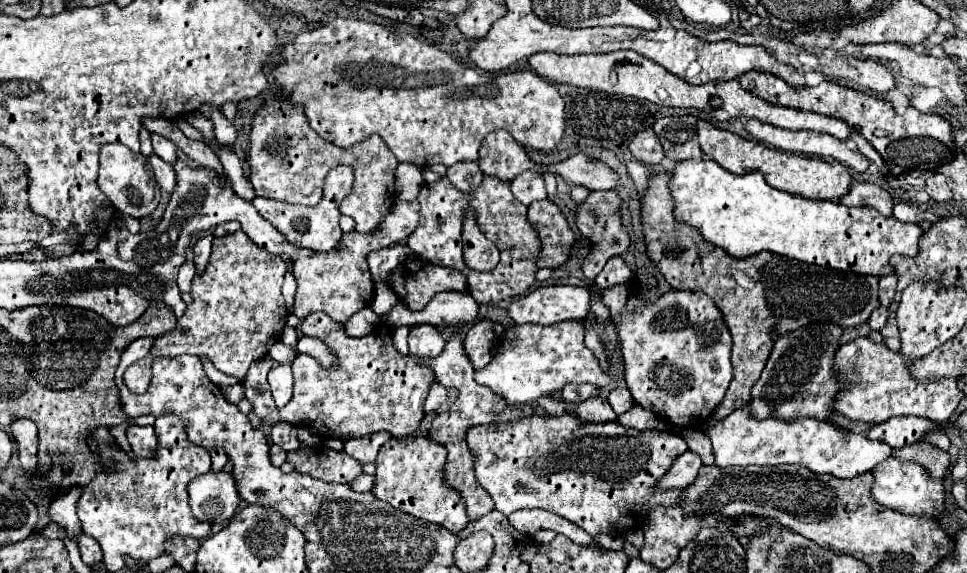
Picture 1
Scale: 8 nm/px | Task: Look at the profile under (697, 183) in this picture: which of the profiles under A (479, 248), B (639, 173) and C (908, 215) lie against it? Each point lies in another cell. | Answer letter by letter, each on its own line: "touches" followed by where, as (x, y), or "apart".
A: apart
B: apart
C: touches (904, 221)

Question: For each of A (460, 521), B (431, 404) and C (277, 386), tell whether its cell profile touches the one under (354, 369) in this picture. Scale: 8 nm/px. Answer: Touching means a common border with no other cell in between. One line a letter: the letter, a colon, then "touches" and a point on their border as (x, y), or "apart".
A: touches (403, 438)
B: touches (426, 395)
C: touches (293, 386)

